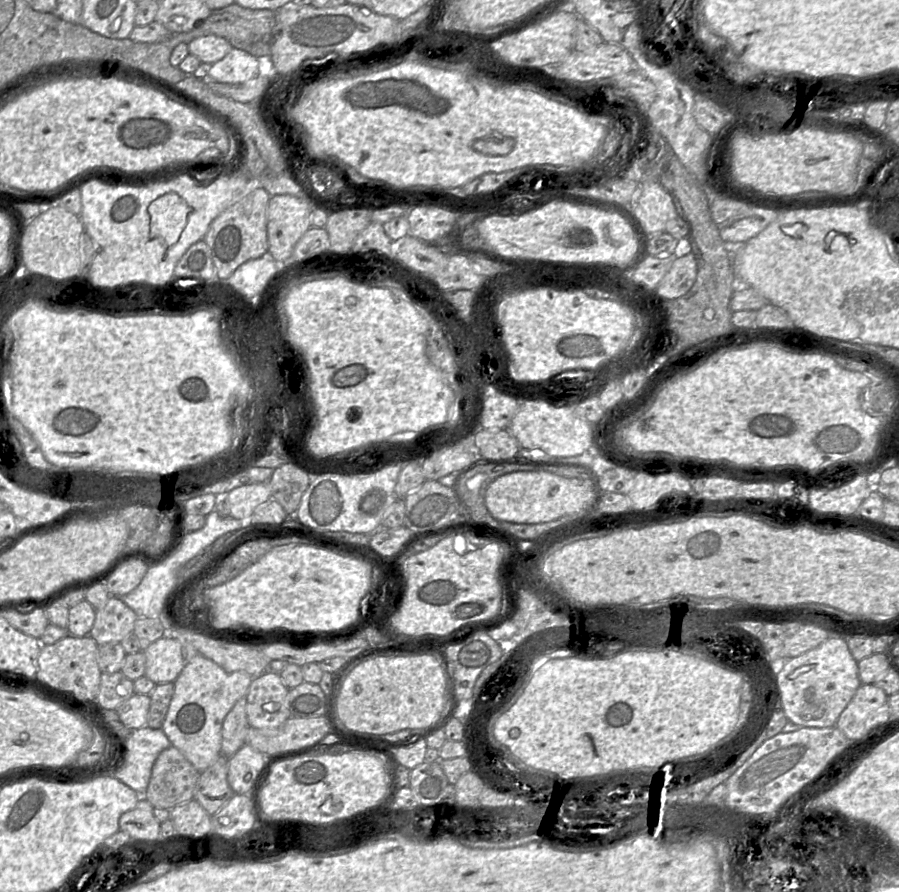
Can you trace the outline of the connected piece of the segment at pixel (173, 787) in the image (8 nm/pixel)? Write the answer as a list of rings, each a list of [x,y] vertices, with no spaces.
[[[173,745],[157,757],[145,792],[154,808],[172,809],[194,798],[200,773]]]

